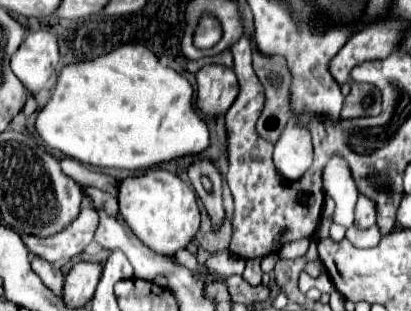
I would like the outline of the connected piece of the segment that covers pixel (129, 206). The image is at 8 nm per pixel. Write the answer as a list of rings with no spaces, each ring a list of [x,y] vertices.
[[[153,166],[141,176],[125,178],[119,184],[117,200],[125,224],[145,246],[161,256],[171,256],[173,252],[185,248],[199,230],[201,214],[195,190],[189,188],[177,174],[167,172],[161,166]]]

